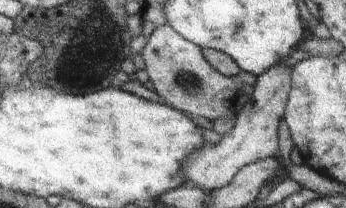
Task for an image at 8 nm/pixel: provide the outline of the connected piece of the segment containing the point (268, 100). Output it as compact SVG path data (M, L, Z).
M281 60L256 76L256 83L249 100L243 105L239 114L233 116L234 125L227 135L221 137L215 144L203 142L198 149L186 156L182 166L186 184L206 191L220 189L231 182L233 175L242 166L267 157L279 160L277 129L284 116L284 106L290 89L291 70L283 65L283 62L285 60Z

